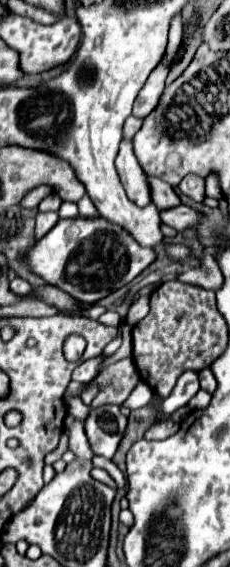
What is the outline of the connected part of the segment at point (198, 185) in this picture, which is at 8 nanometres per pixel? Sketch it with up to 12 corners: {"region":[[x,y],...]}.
{"region":[[187,175],[179,183],[181,193],[193,201],[205,199],[205,181]]}

